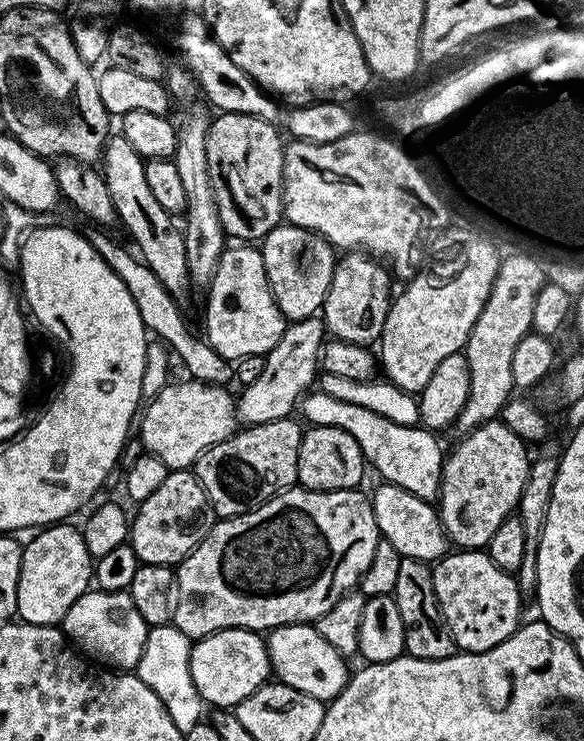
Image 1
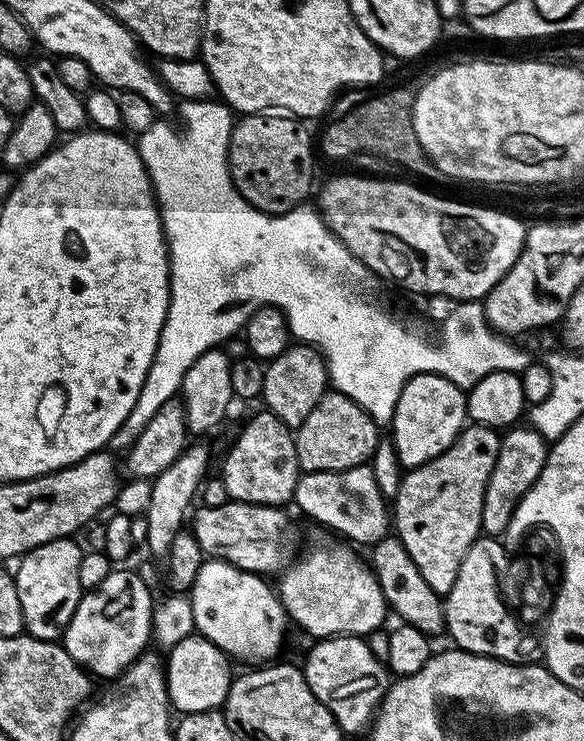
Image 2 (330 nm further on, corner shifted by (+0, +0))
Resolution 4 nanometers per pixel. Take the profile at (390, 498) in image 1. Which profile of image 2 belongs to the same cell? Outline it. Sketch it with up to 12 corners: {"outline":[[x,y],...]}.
{"outline":[[368,466],[303,473],[294,504],[356,546],[390,532]]}

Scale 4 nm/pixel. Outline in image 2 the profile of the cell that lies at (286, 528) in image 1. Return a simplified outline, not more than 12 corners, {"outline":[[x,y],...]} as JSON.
{"outline":[[344,542],[279,577],[289,621],[312,638],[367,637],[390,609]]}

